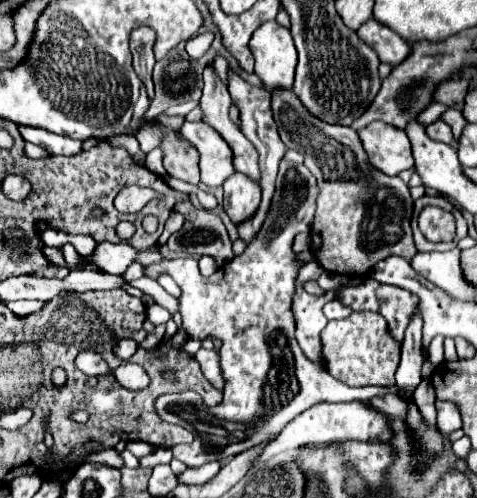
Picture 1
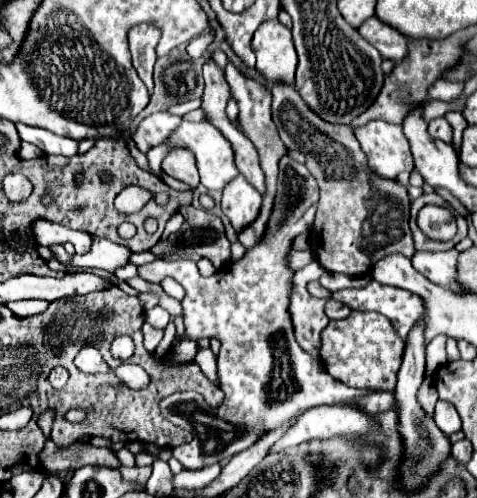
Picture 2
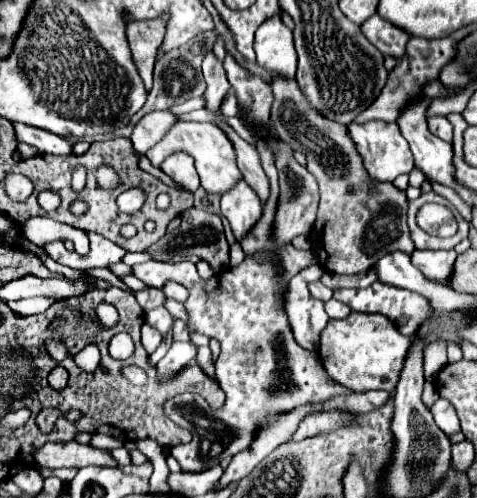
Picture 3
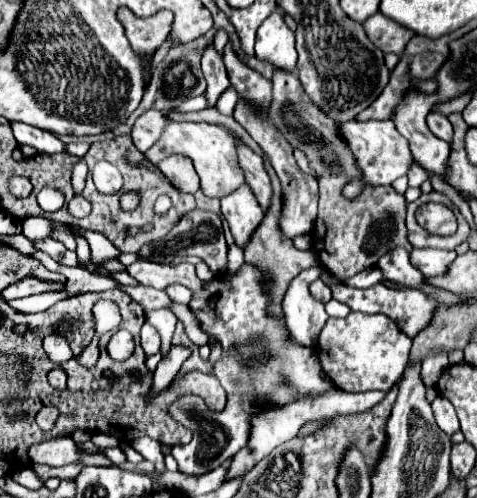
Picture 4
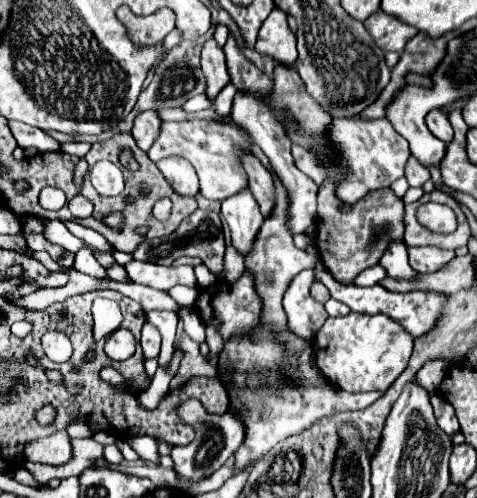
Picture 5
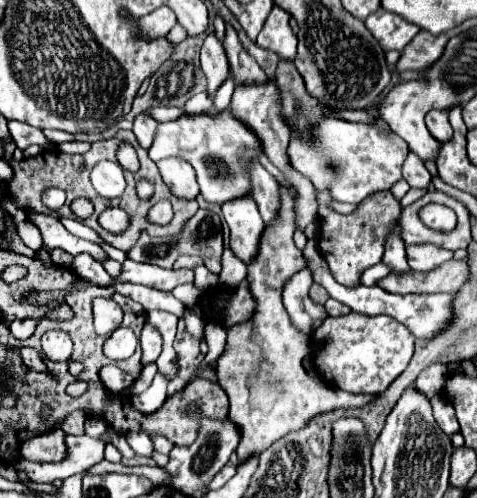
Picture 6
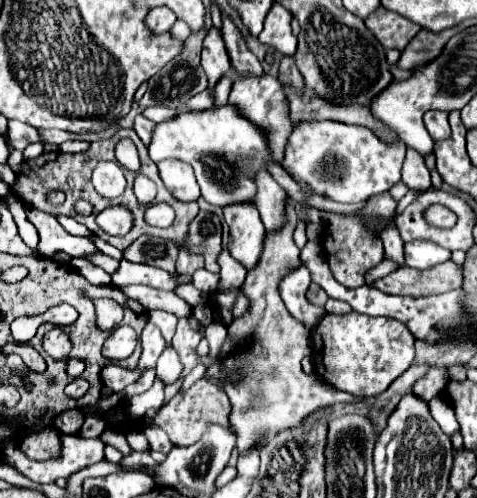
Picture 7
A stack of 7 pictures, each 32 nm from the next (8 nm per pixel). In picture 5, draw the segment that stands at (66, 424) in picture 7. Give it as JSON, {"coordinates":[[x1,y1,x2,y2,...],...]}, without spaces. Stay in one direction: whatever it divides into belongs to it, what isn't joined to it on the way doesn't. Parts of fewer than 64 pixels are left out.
{"coordinates":[[76,418,76,422,70,422,68,424,66,432,72,438,84,438,84,436,88,436,88,426,84,422,80,422,80,418]]}

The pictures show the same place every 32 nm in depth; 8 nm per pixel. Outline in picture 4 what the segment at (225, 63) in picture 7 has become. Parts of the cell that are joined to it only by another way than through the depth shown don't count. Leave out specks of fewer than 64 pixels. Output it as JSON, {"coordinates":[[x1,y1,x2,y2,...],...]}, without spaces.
{"coordinates":[[214,44,206,46,206,50,202,52,202,72,208,82,208,88,206,88,208,104,210,104,210,108,214,108,220,94,230,86,222,54,214,48]]}

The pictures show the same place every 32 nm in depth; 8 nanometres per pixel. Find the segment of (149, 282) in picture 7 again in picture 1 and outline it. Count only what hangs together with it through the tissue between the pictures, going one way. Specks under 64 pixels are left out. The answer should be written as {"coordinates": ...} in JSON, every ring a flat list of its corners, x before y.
{"coordinates":[[282,160,266,222,242,256,236,256,208,278,200,274,194,258,160,260,144,266,144,276,158,280,158,276,170,274,182,288,180,314,188,338,222,340,220,370,224,376,224,400,218,406,204,406,196,392,166,394,156,400,162,420,188,428,194,434,192,444,172,448,174,458,184,462,188,468,230,458,258,446,272,434,278,434,288,420,294,420,312,404,362,402,376,394,398,394,396,386,352,388,340,384,340,380,326,374,322,366,308,360,304,352,296,352,292,296,300,266,292,252,292,240,296,234,310,230,316,196,318,186,310,170,304,164]]}

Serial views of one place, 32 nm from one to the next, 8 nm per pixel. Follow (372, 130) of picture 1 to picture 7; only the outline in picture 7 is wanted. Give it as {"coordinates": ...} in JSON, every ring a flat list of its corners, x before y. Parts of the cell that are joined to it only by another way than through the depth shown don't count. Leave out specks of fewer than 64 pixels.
{"coordinates":[[332,120,302,122,302,124,294,126,294,132,288,138,286,152,284,152,284,170,288,172,288,176,292,180,304,182,316,194,328,196,334,202,352,204,352,202,364,202,370,196,386,192,394,184,398,184,400,168,404,162,404,152,406,152,406,144,384,144,364,126,350,126,350,124,342,124,342,122,332,122]]}

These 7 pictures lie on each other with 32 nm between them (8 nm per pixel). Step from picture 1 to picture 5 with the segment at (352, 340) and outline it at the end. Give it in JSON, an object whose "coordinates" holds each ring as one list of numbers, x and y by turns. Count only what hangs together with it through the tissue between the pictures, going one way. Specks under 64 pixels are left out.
{"coordinates":[[350,312,342,318,328,318,314,336,316,366,324,378,346,392,386,392,390,384,406,370,414,338,392,318,384,314,368,316]]}

